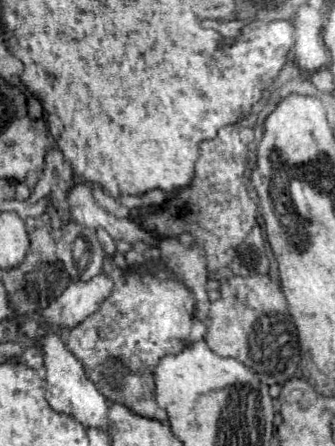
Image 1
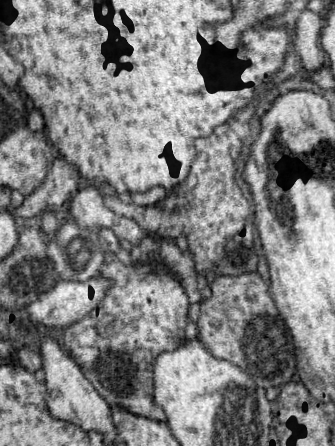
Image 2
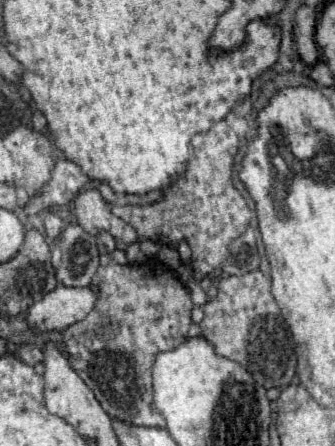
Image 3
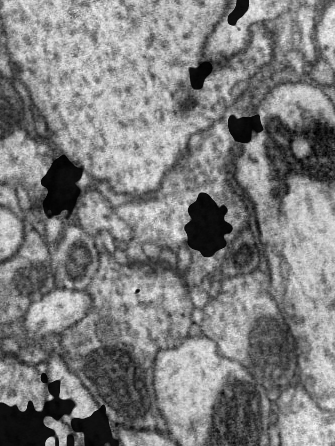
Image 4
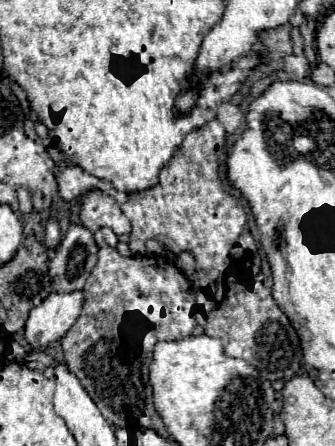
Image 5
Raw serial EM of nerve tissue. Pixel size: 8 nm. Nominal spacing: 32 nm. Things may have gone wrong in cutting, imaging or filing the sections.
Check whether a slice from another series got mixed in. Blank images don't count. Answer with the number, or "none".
none

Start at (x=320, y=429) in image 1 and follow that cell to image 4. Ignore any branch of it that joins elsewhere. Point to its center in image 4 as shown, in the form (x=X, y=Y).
(x=308, y=434)

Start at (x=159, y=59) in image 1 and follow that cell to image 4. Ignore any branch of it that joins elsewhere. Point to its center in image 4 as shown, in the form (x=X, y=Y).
(x=110, y=41)

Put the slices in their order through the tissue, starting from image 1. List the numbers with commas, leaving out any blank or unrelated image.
1, 2, 3, 4, 5

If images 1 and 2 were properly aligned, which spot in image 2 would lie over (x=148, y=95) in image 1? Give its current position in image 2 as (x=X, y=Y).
(x=150, y=91)

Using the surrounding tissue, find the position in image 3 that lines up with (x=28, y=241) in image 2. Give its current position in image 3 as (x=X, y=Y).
(x=34, y=242)

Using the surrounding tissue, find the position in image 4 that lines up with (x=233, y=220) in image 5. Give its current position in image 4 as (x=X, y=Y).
(x=233, y=218)

